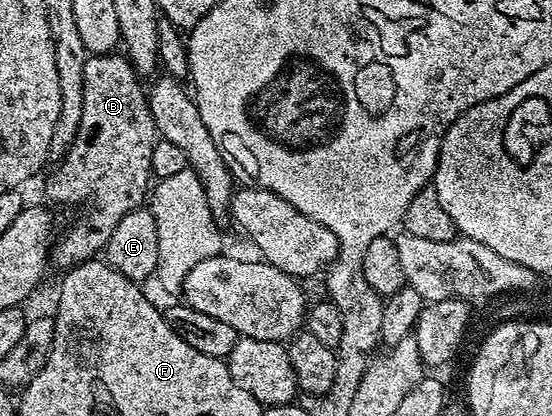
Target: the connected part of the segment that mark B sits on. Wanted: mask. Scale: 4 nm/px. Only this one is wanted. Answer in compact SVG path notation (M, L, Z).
M89 54L82 73L82 125L71 149L59 160L56 171L46 185L49 199L58 203L80 203L88 200L90 195L96 195L84 219L78 220L61 239L59 236L50 248L51 262L57 263L61 272L71 270L82 260L97 258L110 241L110 233L114 233L118 221L147 200L152 179L150 158L153 157L153 146L158 136L145 84L140 83L143 83L141 76L136 74L132 62L123 54Z

